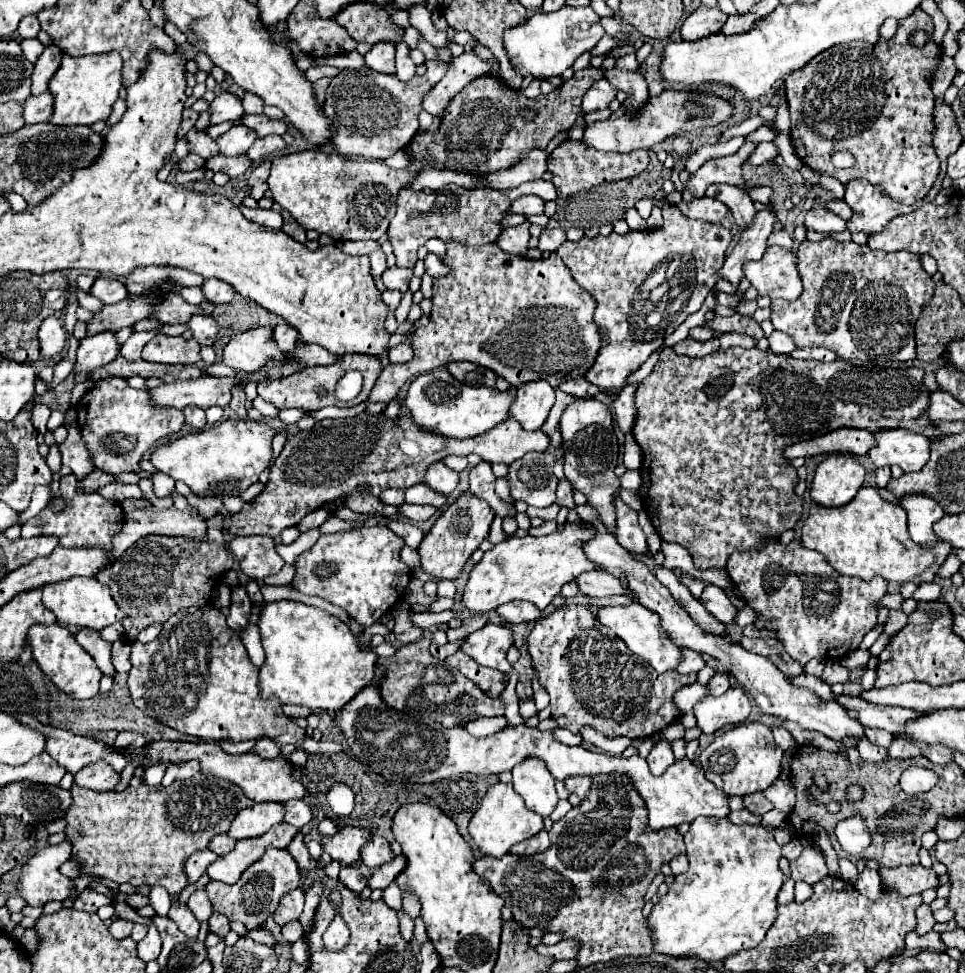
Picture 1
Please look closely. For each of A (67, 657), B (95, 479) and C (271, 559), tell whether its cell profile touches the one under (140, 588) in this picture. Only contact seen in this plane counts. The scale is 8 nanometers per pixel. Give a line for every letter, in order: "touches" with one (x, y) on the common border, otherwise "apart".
A: apart
B: apart
C: touches (231, 551)

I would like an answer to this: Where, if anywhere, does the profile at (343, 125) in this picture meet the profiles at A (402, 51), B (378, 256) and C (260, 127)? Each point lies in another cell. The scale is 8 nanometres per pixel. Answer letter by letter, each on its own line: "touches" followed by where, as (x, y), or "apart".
A: touches (406, 80)
B: apart
C: apart

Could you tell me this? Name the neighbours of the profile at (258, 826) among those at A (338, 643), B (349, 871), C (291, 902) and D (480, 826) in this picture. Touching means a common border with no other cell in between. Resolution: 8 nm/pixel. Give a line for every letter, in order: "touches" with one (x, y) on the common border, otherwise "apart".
A: apart
B: apart
C: apart
D: apart

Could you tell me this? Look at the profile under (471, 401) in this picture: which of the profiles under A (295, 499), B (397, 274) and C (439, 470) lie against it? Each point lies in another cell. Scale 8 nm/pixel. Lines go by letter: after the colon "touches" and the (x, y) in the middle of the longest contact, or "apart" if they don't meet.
A: touches (451, 436)
B: apart
C: apart

